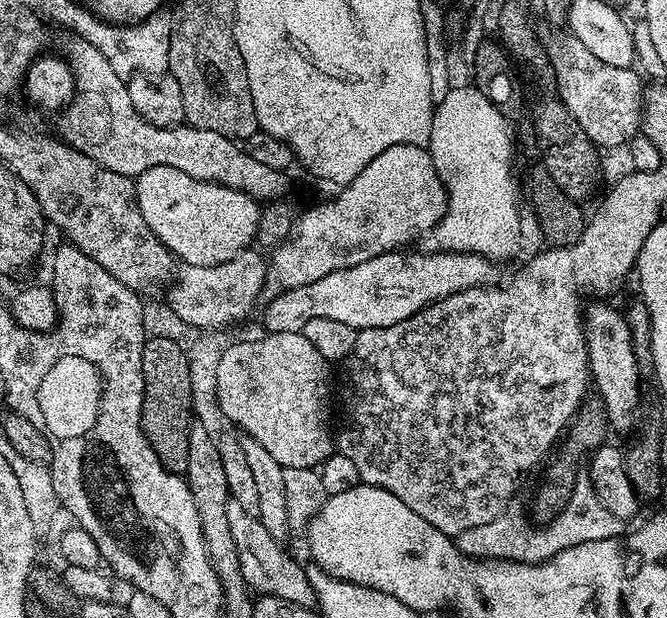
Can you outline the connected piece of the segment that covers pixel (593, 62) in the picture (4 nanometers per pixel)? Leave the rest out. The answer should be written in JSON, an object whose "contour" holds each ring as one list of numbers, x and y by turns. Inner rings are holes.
{"contour":[[571,34,564,36,552,36,547,38,546,47,548,52,548,64,551,75,556,80,555,95,570,110,570,114,582,126,582,130,596,145,597,149,616,148,627,145,633,136,637,135,642,128,642,109,646,95,645,85,640,85,640,76,636,73,635,67,623,68,622,66,610,66,606,62,601,62,593,52,586,50,578,38]]}

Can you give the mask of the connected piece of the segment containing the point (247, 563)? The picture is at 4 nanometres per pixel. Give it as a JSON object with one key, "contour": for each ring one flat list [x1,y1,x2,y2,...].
{"contour":[[259,520,254,524,231,524,230,534,238,554,243,582,249,591,260,596,277,596,294,602,308,602,313,599,314,594,309,586,305,567,301,567,278,540,271,538,266,526,262,526]]}

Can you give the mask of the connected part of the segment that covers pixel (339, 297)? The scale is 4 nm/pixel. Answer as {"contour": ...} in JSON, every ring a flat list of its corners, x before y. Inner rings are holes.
{"contour":[[397,250,395,252,387,252,378,258,370,258,370,262,362,262,358,266,350,266,342,270,334,270,334,274,326,274,326,278,318,278,318,282,310,282,306,286,298,286,294,290,284,290,278,293,277,296,271,297,267,301,268,305,264,308,264,324,268,332,298,332,304,329,306,322,310,322,310,318,331,318,334,322,343,322,345,326,350,326,357,330,361,328,385,328,386,326,394,326,394,322,402,322,406,318,410,318,426,307,427,304,433,304,435,300,446,298,455,292,465,292,471,288,483,288,491,285,492,280,496,276,497,266,491,259,485,256,478,256,474,253,464,252,443,252,443,251,429,251,429,256,424,252,408,252,412,250]]}

